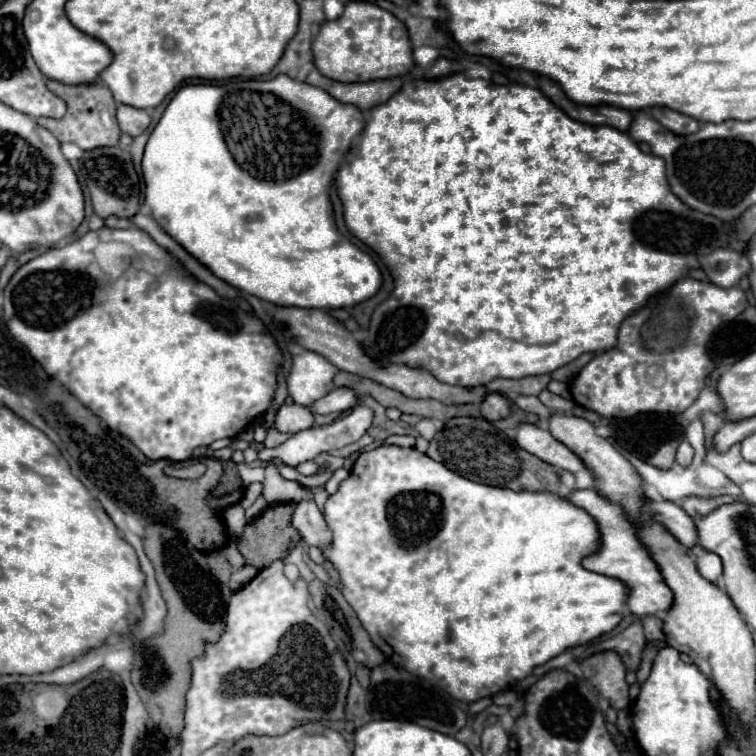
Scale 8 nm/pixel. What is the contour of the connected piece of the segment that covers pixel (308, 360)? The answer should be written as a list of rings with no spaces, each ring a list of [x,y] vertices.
[[[303,350],[293,356],[287,376],[287,390],[295,404],[307,406],[333,390],[331,380],[337,368],[321,354]]]

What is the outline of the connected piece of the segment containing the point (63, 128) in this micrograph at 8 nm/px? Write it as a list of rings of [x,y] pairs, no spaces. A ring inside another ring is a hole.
[[[49,80],[47,88],[67,102],[67,114],[59,120],[37,118],[37,124],[47,128],[61,144],[71,142],[83,150],[91,150],[91,148],[99,148],[99,146],[115,146],[119,142],[121,132],[119,132],[119,126],[115,120],[117,104],[115,104],[115,100],[105,84],[93,82],[93,84],[67,86],[67,84],[61,84],[57,80]]]

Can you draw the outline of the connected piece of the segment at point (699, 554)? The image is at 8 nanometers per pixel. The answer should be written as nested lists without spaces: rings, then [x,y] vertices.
[[[703,546],[691,548],[689,554],[695,558],[699,572],[701,572],[707,580],[719,584],[719,576],[721,576],[721,560],[719,560],[719,556],[715,556],[713,552],[707,552]]]

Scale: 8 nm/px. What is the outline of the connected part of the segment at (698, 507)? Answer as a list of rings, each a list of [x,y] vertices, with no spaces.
[[[719,496],[719,498],[707,498],[707,500],[703,500],[703,498],[687,498],[687,500],[683,500],[681,508],[693,520],[701,520],[709,512],[713,512],[715,508],[719,508],[723,504],[733,504],[733,502],[735,502],[735,498],[731,498],[731,496]]]

